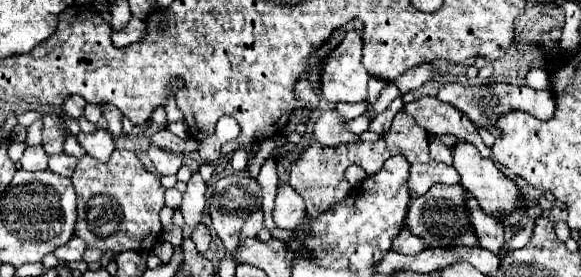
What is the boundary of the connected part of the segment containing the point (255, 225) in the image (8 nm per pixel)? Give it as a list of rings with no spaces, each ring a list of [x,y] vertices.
[[[262,209],[252,213],[250,219],[244,223],[242,231],[240,231],[240,241],[246,241],[248,237],[256,237],[258,231],[264,227],[264,221],[262,221]]]

